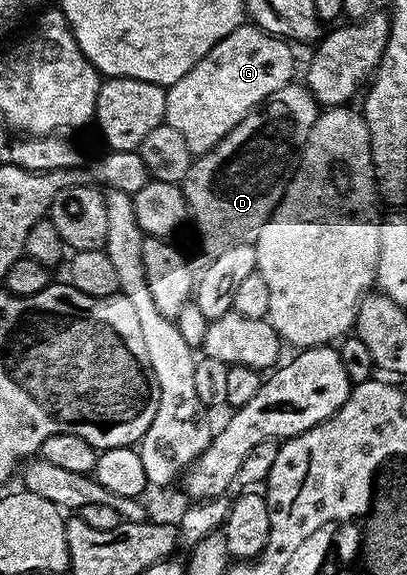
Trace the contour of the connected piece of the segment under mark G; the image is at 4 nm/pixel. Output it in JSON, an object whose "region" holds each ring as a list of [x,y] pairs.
{"region":[[[257,25],[238,26],[226,39],[214,43],[178,83],[167,86],[166,124],[182,135],[192,154],[210,152],[253,109],[259,109],[282,87],[293,84],[296,61],[292,58],[292,49],[283,37],[276,37]]]}

